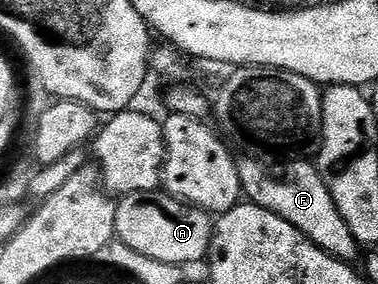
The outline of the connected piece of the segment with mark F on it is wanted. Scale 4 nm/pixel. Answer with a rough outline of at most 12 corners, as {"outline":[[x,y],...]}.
{"outline":[[257,158],[237,162],[241,192],[325,253],[356,262],[359,246],[312,160],[285,181]]}

